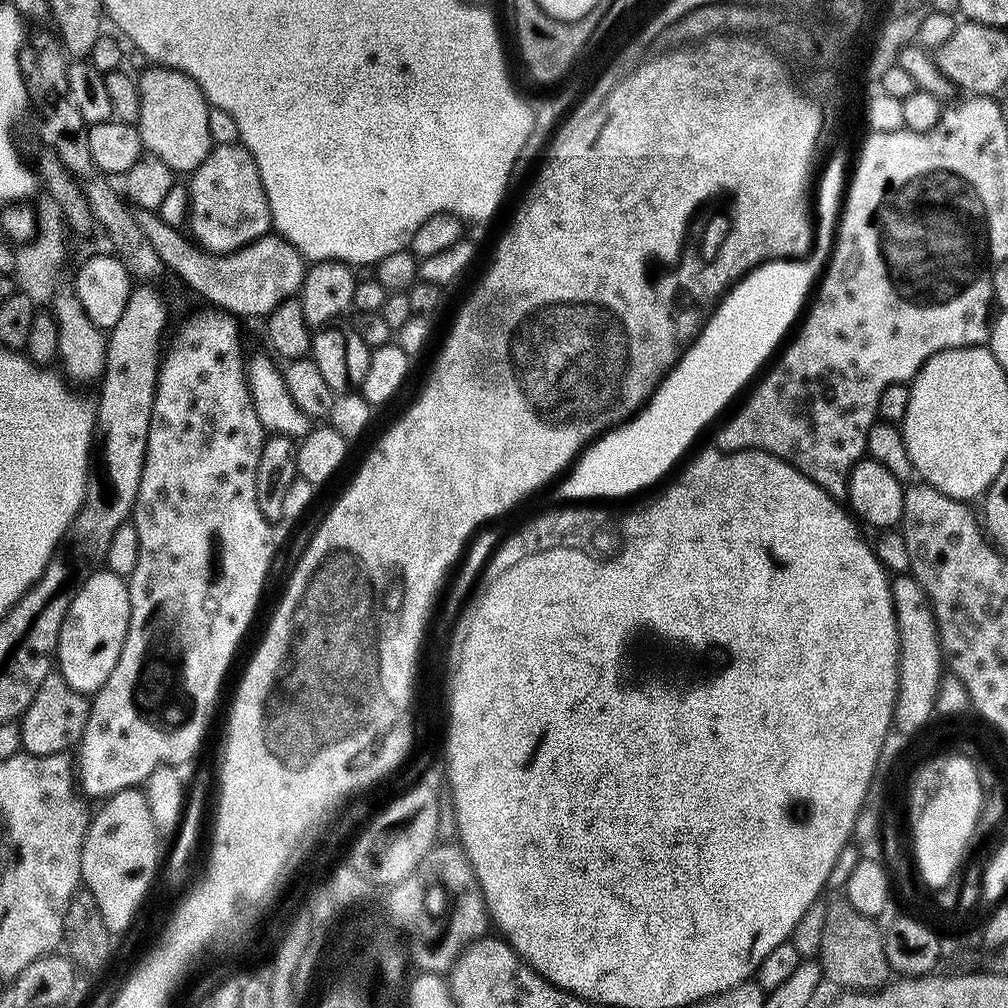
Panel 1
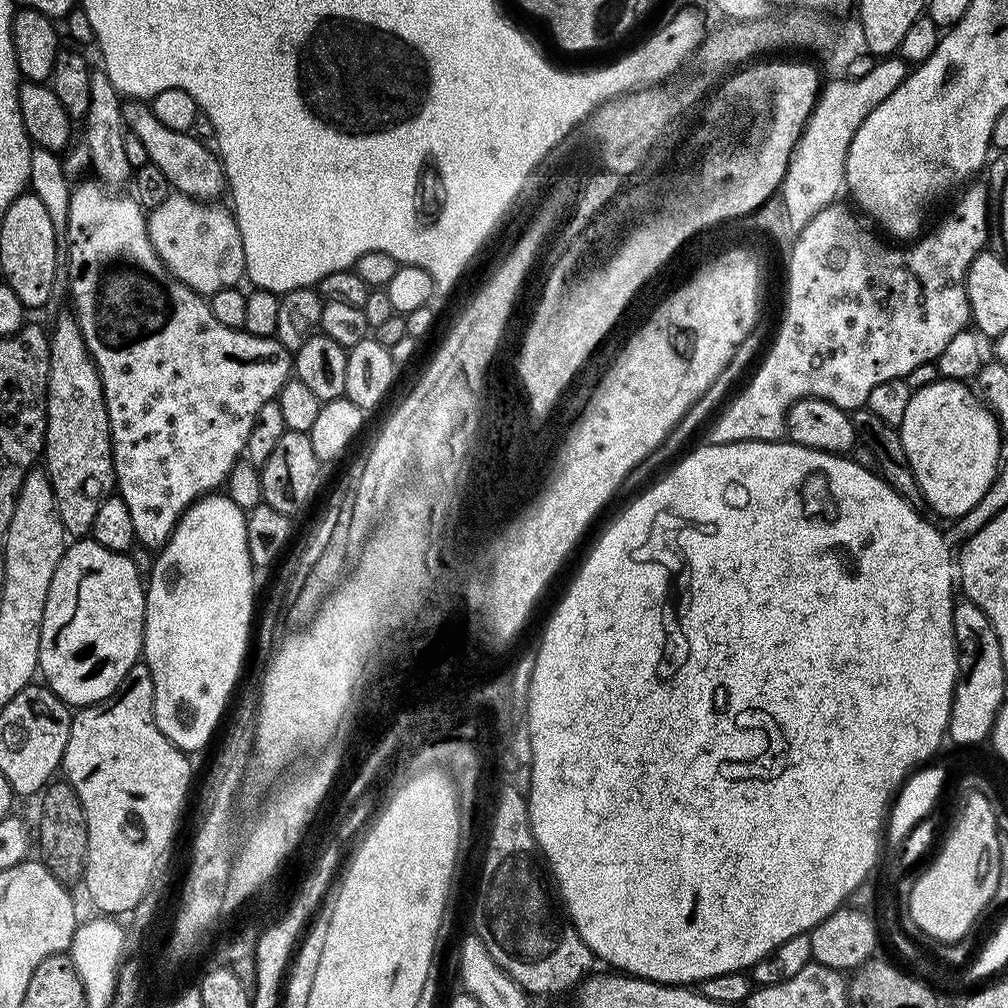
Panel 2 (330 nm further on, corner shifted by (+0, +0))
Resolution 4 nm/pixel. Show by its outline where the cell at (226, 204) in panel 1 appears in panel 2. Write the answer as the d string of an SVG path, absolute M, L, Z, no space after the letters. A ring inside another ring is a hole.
M173 194L162 202L162 206L151 209L147 213L148 237L160 260L168 267L168 271L195 292L211 294L223 288L235 288L245 279L244 251L242 238L236 225L236 218L231 207L223 208L220 202L209 202L195 196Z

